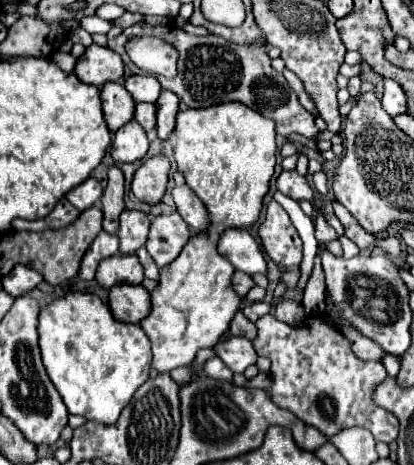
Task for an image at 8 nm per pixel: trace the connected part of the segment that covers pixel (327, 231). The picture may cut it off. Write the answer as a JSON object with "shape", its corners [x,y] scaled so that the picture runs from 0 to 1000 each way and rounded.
{"shape":[[[768,456],[768,469],[763,469],[763,512],[773,520],[797,520],[797,516],[816,512],[816,503],[807,499],[807,490],[783,469],[783,456]]]}

